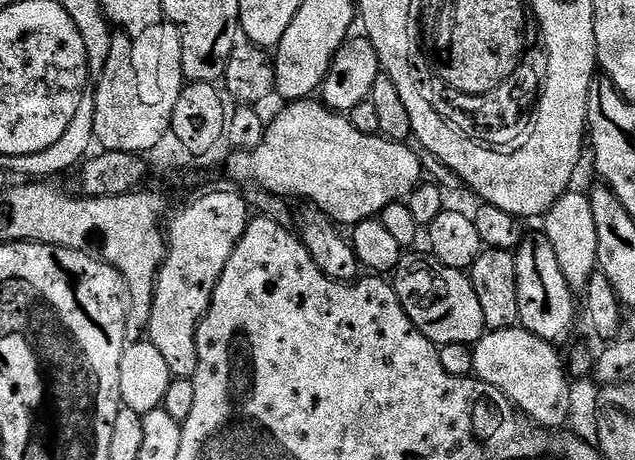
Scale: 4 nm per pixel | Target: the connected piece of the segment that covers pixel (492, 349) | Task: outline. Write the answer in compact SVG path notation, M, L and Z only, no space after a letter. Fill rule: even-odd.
M519 325L504 331L488 331L475 344L472 370L475 378L497 387L509 403L518 405L525 416L528 414L533 419L533 424L560 429L556 427L562 426L572 411L572 387L568 384L570 375L565 360L563 363L556 351L559 350L553 344Z

